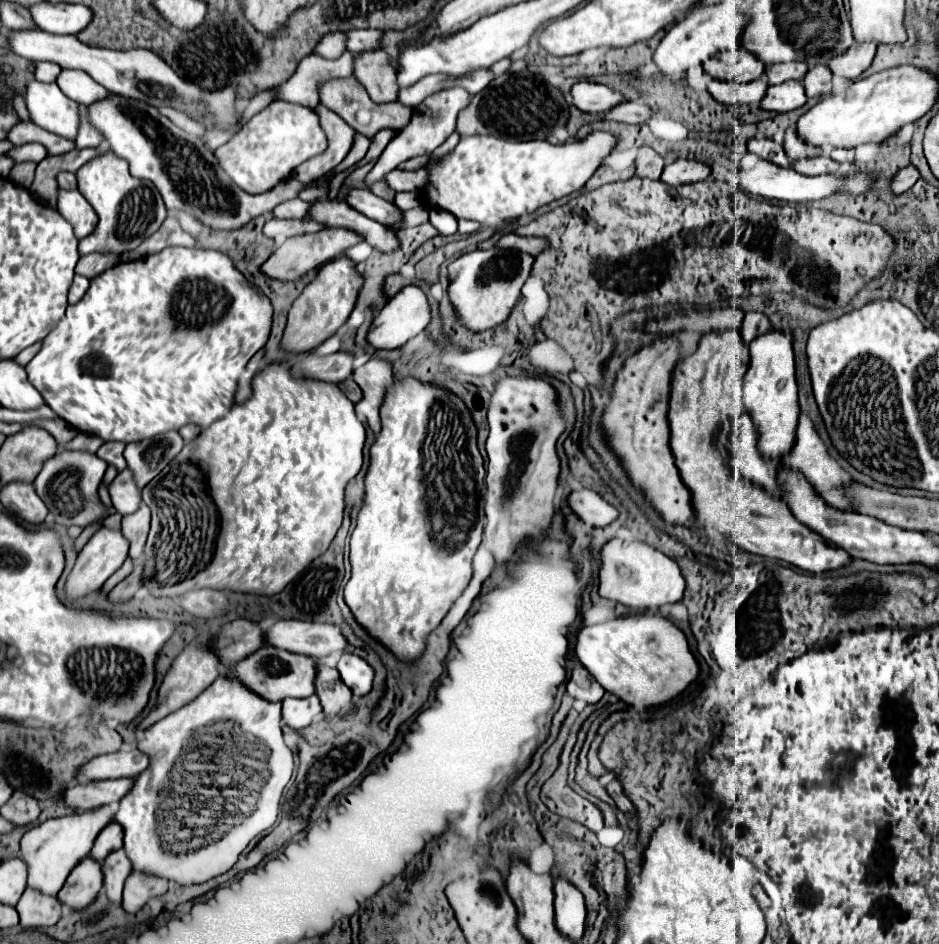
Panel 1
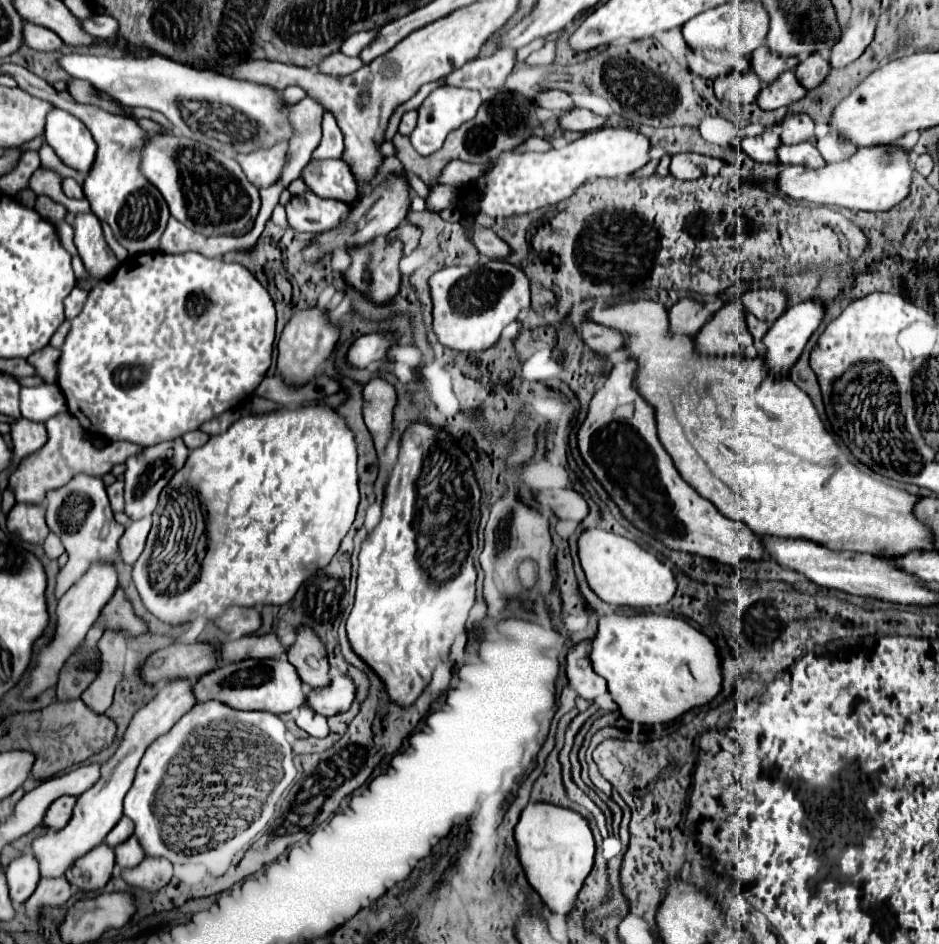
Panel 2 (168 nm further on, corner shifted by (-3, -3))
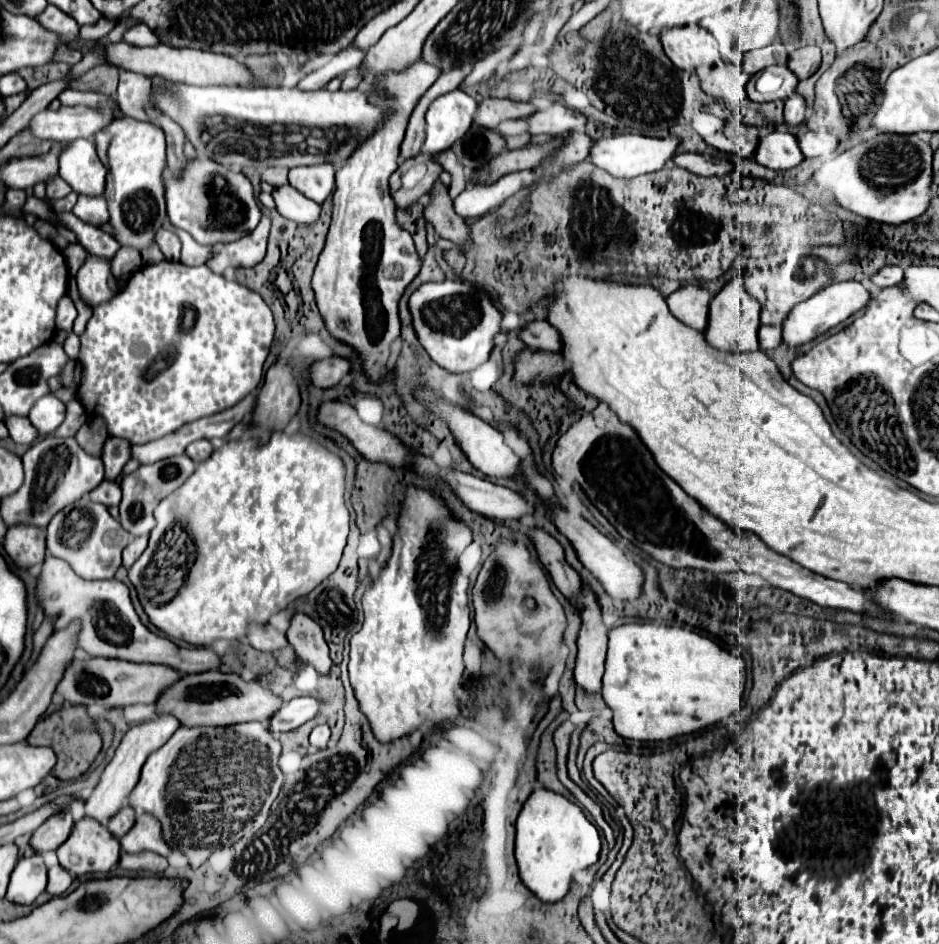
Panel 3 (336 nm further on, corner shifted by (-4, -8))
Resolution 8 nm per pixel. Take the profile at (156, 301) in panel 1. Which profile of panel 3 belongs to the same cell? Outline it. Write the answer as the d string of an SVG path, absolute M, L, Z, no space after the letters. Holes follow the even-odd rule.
M167 260L153 266L143 266L131 276L125 290L121 290L113 300L99 304L93 310L91 320L87 322L87 330L81 336L81 354L79 354L79 362L83 366L83 380L77 390L79 400L89 414L101 416L107 422L111 436L127 438L133 444L145 444L149 440L157 440L161 436L167 436L169 432L175 432L183 424L189 424L203 416L211 416L225 408L235 406L251 390L255 390L263 376L263 362L269 354L273 332L275 332L275 324L269 306L263 302L263 298L257 292L249 290L247 286L241 286L239 282L229 282L205 266L185 266L181 262L167 262Z

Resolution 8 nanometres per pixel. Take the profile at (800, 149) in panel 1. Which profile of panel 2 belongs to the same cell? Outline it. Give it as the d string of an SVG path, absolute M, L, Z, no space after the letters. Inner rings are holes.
M792 115L792 117L786 117L782 121L782 135L780 135L782 143L804 143L804 141L810 141L814 143L816 141L816 135L814 135L814 123L808 115Z

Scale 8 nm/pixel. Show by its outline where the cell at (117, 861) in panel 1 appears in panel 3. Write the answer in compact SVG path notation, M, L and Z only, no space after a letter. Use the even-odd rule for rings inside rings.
M145 812L137 814L135 826L119 842L121 842L121 848L131 854L143 852L143 850L151 850L161 856L171 854L169 844L165 844L165 840L161 840L161 824L157 824L157 818L145 814Z

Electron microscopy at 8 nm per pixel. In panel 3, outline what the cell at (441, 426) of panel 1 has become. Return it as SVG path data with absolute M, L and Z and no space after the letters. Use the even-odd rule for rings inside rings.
M409 488L403 502L401 518L393 538L393 552L379 578L367 588L363 596L365 620L357 634L351 638L351 660L349 680L355 698L359 700L361 712L373 728L375 740L391 744L415 730L421 730L425 722L431 722L429 730L445 720L459 718L459 700L455 690L461 686L463 676L463 646L471 626L469 618L469 580L457 576L453 556L461 554L471 544L471 530L451 518L443 502L427 490Z

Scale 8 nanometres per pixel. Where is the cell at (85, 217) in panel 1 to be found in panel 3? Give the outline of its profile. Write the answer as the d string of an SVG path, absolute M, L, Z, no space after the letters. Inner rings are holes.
M89 254L87 262L77 272L77 290L79 298L89 308L109 302L117 294L117 280L111 274L109 260Z

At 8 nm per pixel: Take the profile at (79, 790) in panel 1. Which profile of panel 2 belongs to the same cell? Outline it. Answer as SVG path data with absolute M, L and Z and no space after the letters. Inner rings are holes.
M64 795L60 799L56 799L48 811L46 811L46 817L44 817L44 823L50 827L50 829L60 829L64 827L64 823L70 821L72 817L72 809L76 805L76 799L78 797L70 797L70 795Z

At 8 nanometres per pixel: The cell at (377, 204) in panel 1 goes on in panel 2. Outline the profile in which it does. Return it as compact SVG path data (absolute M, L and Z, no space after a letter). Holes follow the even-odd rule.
M326 159L308 163L302 171L304 183L318 197L338 199L348 205L354 205L360 199L358 183L348 167L348 163L340 159Z

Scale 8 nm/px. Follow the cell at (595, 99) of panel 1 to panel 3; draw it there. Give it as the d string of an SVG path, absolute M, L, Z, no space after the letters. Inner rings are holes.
M485 98L477 104L477 116L473 124L481 124L485 128L497 128L499 122L509 118L527 118L535 110L529 104L513 102L513 100L499 100L499 98Z

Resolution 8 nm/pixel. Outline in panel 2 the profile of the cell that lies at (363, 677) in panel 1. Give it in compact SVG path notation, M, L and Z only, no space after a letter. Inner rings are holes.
M340 673L330 683L330 687L318 691L312 689L308 693L308 705L324 717L332 717L348 711L354 699L356 699L356 683L346 673Z

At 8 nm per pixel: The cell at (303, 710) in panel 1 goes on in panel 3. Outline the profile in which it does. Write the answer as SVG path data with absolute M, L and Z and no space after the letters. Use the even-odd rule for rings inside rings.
M325 724L313 728L313 732L311 732L311 736L309 736L311 748L315 748L315 750L325 750L325 748L327 748L327 742L329 742L329 734L331 734L331 730L329 730L329 726L325 726Z

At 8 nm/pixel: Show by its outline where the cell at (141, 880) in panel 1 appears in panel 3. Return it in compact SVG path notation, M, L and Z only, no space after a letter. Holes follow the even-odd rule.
M123 852L119 858L119 866L125 870L147 870L151 874L161 874L167 868L167 858L157 856L155 852L141 852L141 854Z

